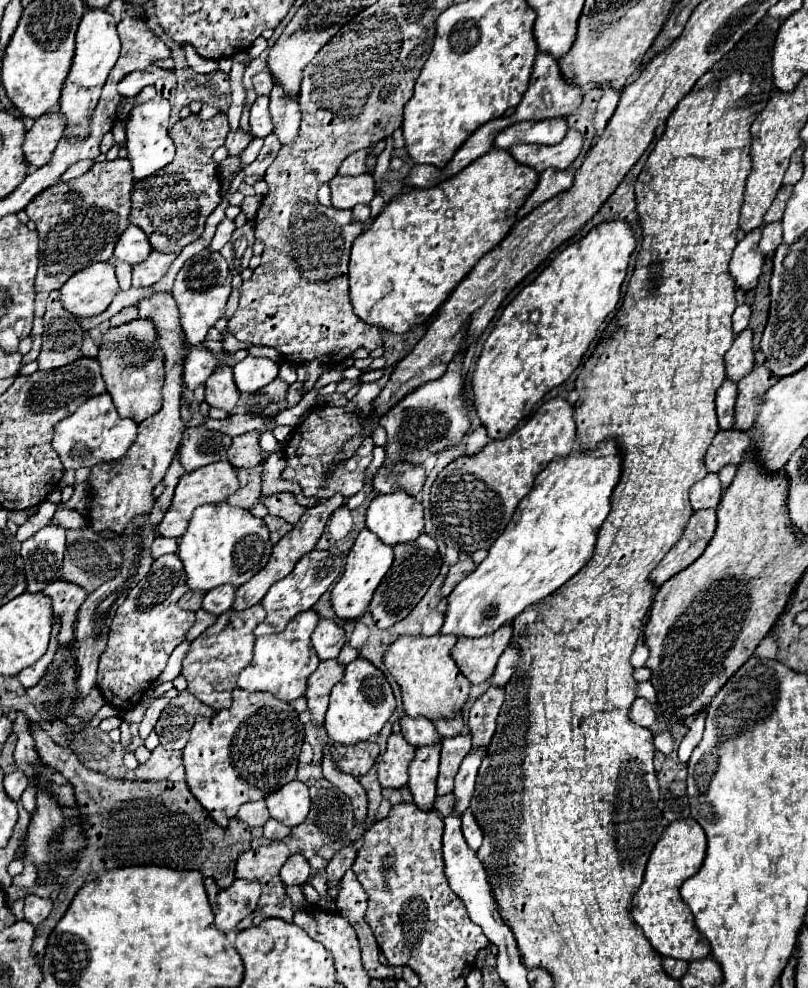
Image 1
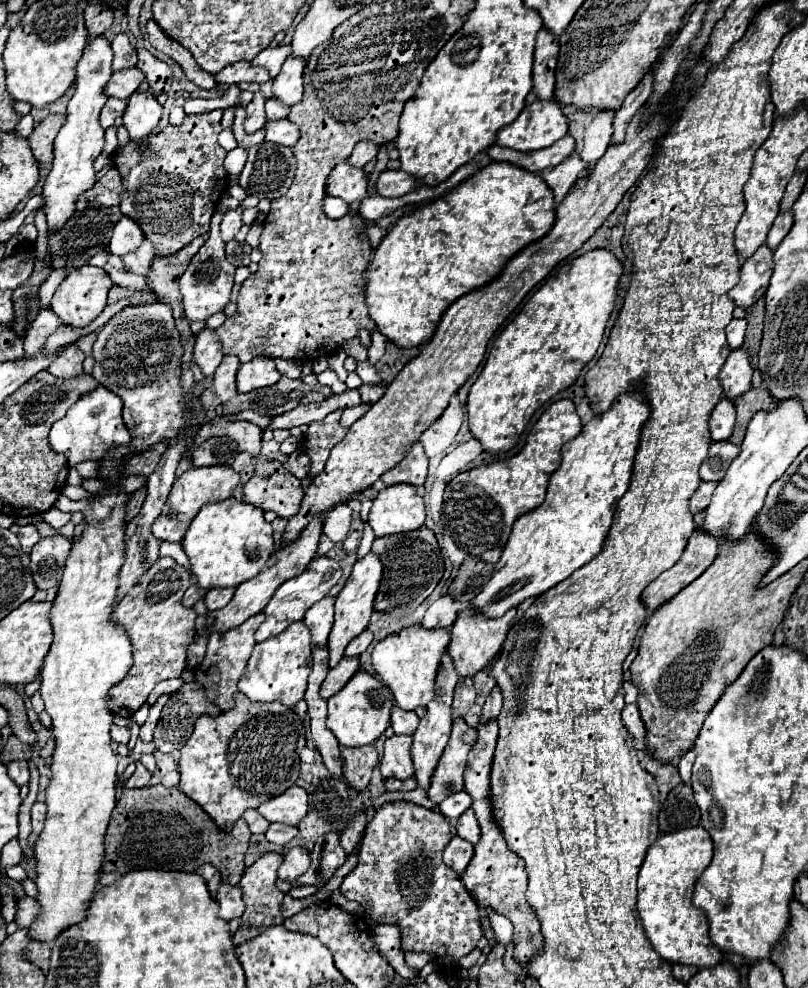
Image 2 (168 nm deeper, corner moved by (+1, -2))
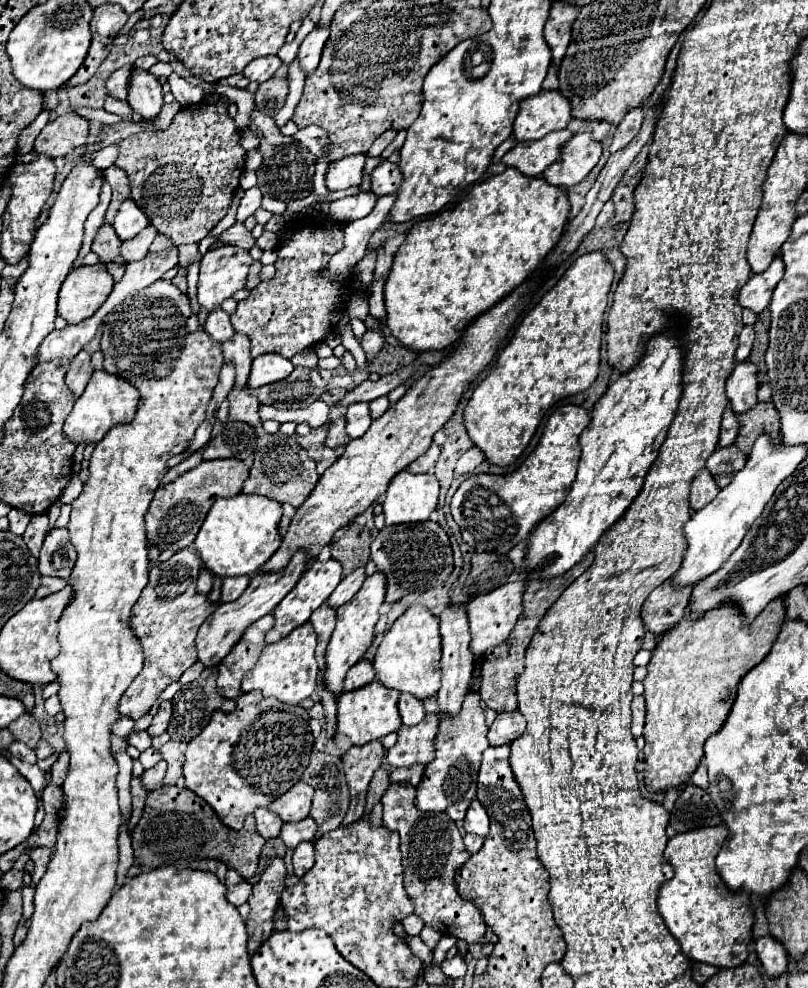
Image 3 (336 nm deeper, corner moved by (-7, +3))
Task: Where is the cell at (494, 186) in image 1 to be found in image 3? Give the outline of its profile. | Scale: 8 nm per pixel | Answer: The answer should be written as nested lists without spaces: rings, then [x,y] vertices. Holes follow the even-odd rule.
[[[509,167],[481,183],[475,183],[469,194],[452,211],[441,211],[413,225],[399,247],[393,269],[385,281],[385,307],[389,331],[411,351],[441,351],[461,339],[463,329],[481,313],[499,303],[515,287],[537,271],[545,255],[561,239],[569,221],[571,203],[567,191],[549,185],[545,179],[521,175]]]

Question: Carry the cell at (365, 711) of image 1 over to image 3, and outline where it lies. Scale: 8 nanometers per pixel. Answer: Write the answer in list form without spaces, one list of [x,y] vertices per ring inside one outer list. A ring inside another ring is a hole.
[[[379,681],[371,683],[369,687],[345,691],[337,701],[337,709],[339,709],[337,731],[347,735],[353,745],[365,745],[369,741],[385,737],[387,733],[397,731],[403,725],[401,717],[399,717],[399,711],[397,711],[397,699],[399,699],[399,693],[385,687]]]

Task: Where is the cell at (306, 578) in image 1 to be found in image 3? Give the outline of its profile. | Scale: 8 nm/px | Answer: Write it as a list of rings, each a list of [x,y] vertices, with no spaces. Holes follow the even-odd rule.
[[[329,559],[325,563],[321,561],[315,561],[305,573],[303,577],[299,579],[299,583],[295,585],[295,589],[291,593],[287,593],[287,597],[273,609],[273,615],[275,615],[275,625],[273,629],[267,633],[267,643],[277,643],[281,641],[283,637],[287,637],[295,627],[303,625],[309,621],[311,613],[323,603],[327,601],[327,597],[335,591],[335,587],[339,585],[339,581],[343,579],[343,567],[339,561],[335,559]]]

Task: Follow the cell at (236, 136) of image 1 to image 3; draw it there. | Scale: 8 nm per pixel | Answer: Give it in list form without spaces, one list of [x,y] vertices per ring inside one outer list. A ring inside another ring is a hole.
[[[271,77],[269,81],[261,83],[257,93],[255,93],[255,103],[257,107],[265,107],[267,103],[275,103],[275,109],[281,109],[285,105],[285,99],[287,99],[287,93],[289,93],[289,79],[287,77]]]

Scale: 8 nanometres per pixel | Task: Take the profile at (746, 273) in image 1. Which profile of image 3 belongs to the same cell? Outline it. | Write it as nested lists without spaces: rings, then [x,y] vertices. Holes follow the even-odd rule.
[[[775,257],[765,273],[753,275],[745,283],[745,287],[739,291],[741,307],[751,309],[757,315],[763,313],[765,307],[769,305],[771,293],[773,293],[775,285],[781,281],[781,277],[783,277],[783,261],[781,261],[781,257]]]

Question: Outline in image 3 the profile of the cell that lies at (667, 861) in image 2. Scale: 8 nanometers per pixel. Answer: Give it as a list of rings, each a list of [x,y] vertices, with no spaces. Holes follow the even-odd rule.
[[[707,827],[701,831],[679,833],[669,839],[665,847],[665,859],[675,869],[675,877],[663,883],[659,889],[659,911],[679,941],[681,951],[701,963],[715,965],[719,969],[739,967],[747,961],[747,945],[753,937],[755,915],[747,891],[731,891],[715,869],[715,857],[727,839],[727,827]]]

